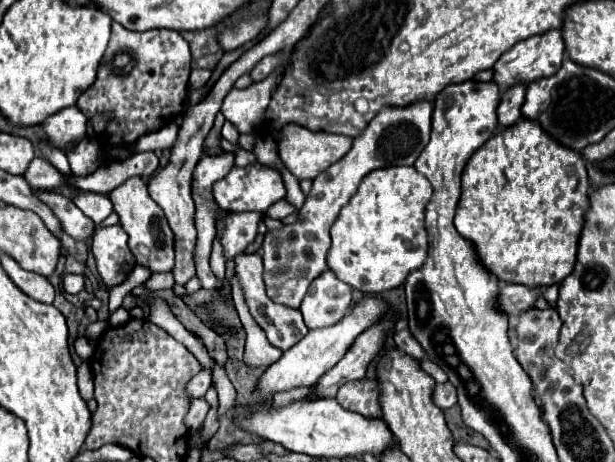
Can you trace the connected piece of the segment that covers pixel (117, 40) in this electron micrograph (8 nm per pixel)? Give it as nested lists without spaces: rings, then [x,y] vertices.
[[[113,22],[111,40],[99,64],[97,80],[79,96],[77,108],[87,118],[99,114],[109,116],[105,132],[99,134],[99,142],[109,142],[111,138],[115,148],[125,144],[133,146],[141,136],[155,132],[185,114],[191,60],[187,40],[175,30],[133,32]]]

